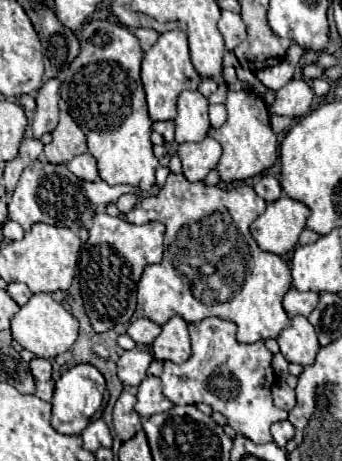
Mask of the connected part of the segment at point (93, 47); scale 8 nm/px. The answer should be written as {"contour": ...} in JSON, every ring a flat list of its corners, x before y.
{"contour":[[89,21,79,33,79,41,81,41,81,53,69,65,69,77,61,85,61,97,69,107,69,115,87,137,89,153,97,159,99,177,109,185,125,183,125,185,137,185,141,189,151,189,155,183,155,169,159,161,153,155,153,145,149,141,153,121,149,119,147,113,145,91,139,77,139,67,143,59,143,49,139,45,139,39,119,23]]}

